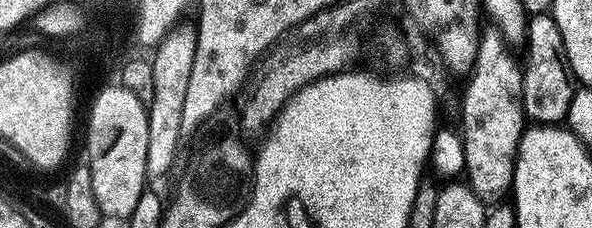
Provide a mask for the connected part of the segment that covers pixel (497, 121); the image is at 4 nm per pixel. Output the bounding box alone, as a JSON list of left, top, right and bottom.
[461,27,527,207]

